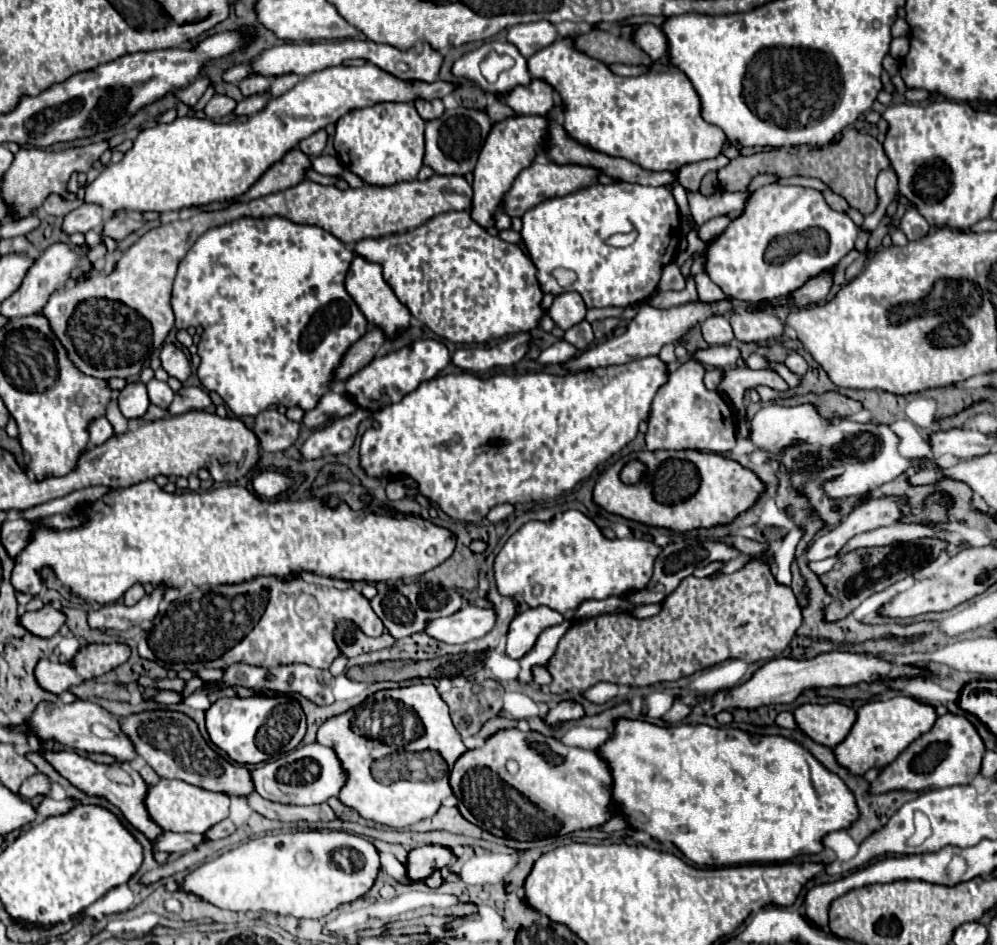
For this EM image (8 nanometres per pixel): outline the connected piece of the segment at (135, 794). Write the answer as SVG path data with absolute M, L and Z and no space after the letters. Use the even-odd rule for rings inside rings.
M32 732L28 734L28 740L30 740L30 746L34 750L38 750L70 784L74 784L76 788L80 788L82 792L86 792L90 796L102 796L108 802L112 802L114 806L118 806L122 810L122 814L126 816L126 820L132 826L136 826L140 832L144 832L148 840L154 840L154 838L158 838L158 834L162 834L162 830L158 830L158 826L154 826L154 822L150 822L150 814L146 814L146 806L142 806L142 798L146 798L146 786L148 784L140 778L140 774L136 770L132 770L128 766L128 762L116 762L116 764L110 764L110 766L108 764L96 764L90 758L86 758L86 756L78 756L76 752L44 752L42 750L42 742ZM110 768L124 770L124 774L128 776L128 782L112 780L108 776L108 770Z

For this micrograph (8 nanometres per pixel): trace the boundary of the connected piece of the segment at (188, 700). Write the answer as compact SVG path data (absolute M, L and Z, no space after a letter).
M187 685L183 692L182 702L191 706L192 708L206 711L211 706L211 703L206 695L196 694L196 692L188 693L190 685Z

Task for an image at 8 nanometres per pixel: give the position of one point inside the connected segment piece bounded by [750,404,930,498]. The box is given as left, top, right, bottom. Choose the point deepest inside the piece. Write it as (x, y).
(868, 451)

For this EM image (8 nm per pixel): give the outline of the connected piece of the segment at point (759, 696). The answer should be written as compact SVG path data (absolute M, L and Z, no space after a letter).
M832 650L808 660L774 658L774 660L768 660L764 666L760 666L746 682L714 694L712 696L714 708L708 714L716 714L720 710L732 710L732 708L758 708L758 706L776 704L776 702L788 704L804 690L818 688L818 686L852 686L852 684L870 682L874 678L896 678L896 676L916 676L916 674L926 674L926 672L910 666L894 666L876 658L866 658L862 654L850 654L840 650Z

